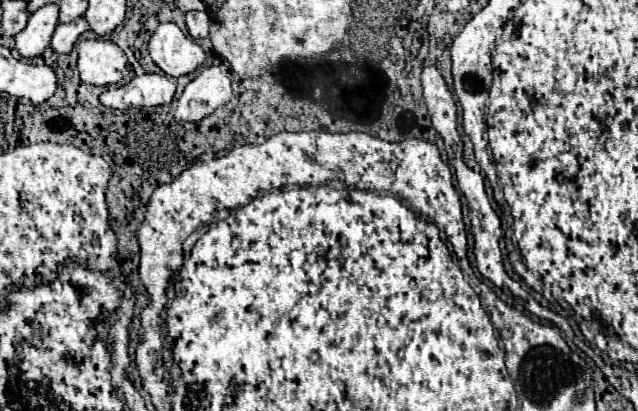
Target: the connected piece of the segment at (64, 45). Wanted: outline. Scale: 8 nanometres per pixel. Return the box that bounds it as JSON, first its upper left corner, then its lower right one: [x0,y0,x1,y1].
[51,17,89,53]

